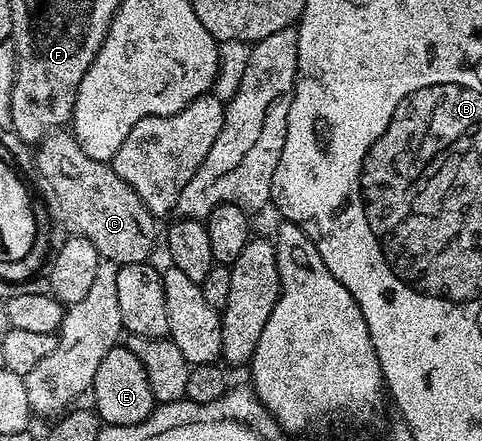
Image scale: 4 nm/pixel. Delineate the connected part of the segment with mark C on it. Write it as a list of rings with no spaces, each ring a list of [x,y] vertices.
[[[66,129],[51,131],[37,144],[35,151],[38,151],[34,155],[38,191],[50,210],[49,218],[55,224],[58,222],[67,236],[79,235],[92,241],[103,260],[117,265],[145,263],[151,258],[156,216],[114,172],[110,163],[92,161]]]

